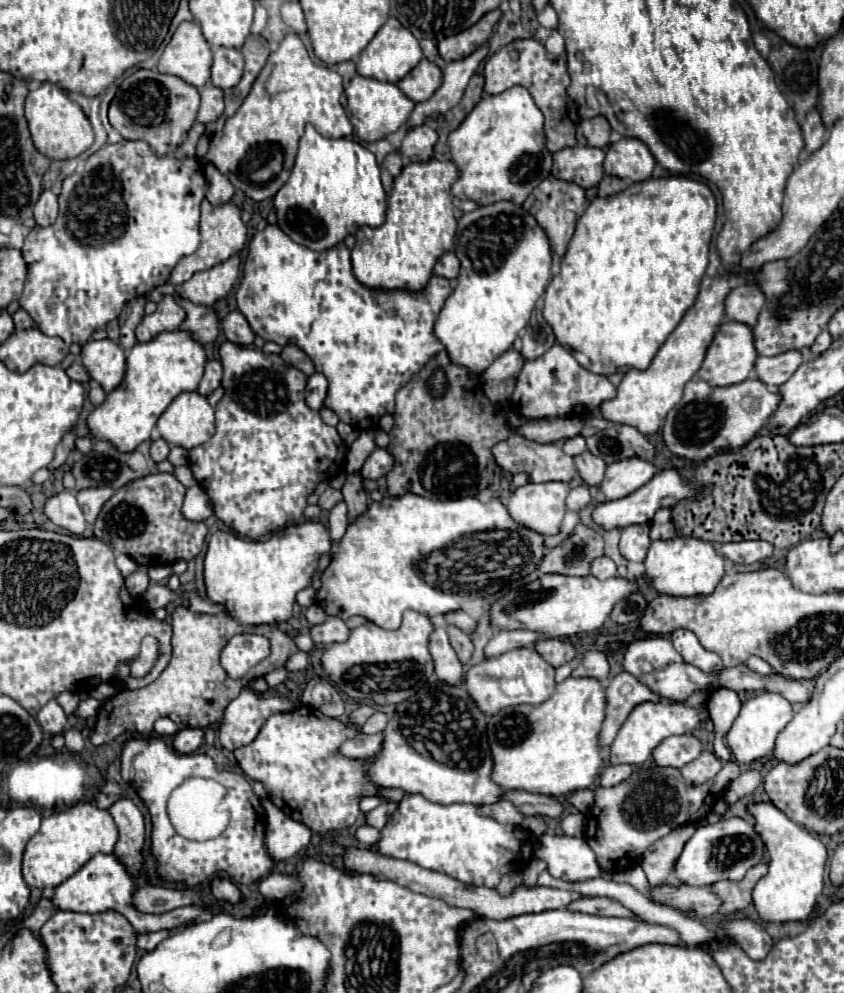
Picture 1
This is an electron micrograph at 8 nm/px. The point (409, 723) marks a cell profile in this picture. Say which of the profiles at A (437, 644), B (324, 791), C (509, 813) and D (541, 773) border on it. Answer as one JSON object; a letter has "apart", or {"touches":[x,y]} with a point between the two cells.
{"A":{"touches":[447,682]},"B":{"touches":[369,777]},"C":{"touches":[488,803]},"D":{"touches":[491,758]}}

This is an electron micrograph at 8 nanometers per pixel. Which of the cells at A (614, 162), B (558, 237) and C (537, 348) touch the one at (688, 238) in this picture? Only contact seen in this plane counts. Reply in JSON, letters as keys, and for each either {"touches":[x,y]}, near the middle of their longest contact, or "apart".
{"A":{"touches":[642,180]},"B":{"touches":[574,229]},"C":{"touches":[551,330]}}

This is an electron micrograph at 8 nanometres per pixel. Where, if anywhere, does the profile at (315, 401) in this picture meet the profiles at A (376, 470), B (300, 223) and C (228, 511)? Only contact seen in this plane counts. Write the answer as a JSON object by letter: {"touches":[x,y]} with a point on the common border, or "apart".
{"A":"apart","B":"apart","C":{"touches":[305,395]}}

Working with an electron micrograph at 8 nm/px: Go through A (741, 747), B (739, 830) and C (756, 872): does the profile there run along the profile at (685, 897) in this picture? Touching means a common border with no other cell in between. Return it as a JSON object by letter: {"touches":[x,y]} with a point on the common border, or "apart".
{"A":"apart","B":{"touches":[692,886]},"C":{"touches":[719,898]}}

